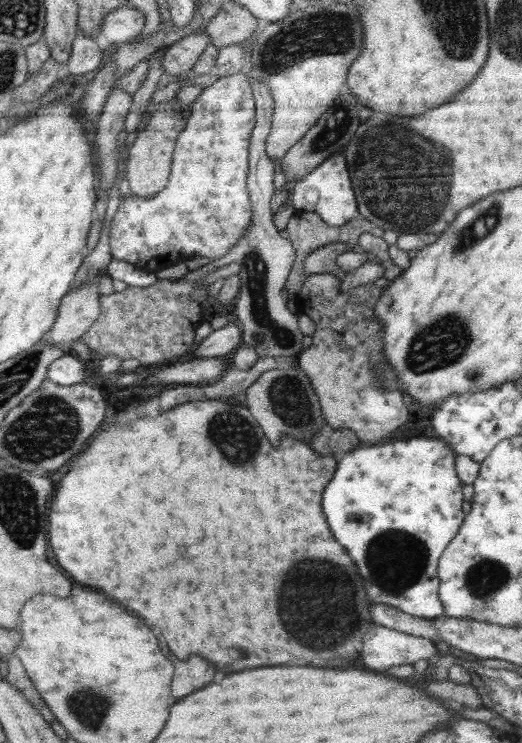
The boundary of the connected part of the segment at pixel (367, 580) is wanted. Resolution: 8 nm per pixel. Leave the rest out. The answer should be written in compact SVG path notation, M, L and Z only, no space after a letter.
M410 435L407 440L382 446L361 445L345 454L325 486L322 510L334 538L356 562L364 590L376 604L386 604L421 619L444 615L439 599L438 563L444 548L464 521L462 487L455 469L456 452L444 440Z

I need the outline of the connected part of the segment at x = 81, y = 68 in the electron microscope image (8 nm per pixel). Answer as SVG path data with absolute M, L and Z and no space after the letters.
M79 31L72 43L70 59L66 63L65 73L73 75L84 75L102 66L103 50L96 42L96 38L82 35Z

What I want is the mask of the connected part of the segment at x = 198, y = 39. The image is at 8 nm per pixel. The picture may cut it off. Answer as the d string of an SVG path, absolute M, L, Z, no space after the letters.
M208 32L203 34L192 34L188 37L178 40L173 46L165 49L162 58L162 68L165 71L164 84L168 80L176 80L176 76L181 76L193 69L204 49L210 44Z

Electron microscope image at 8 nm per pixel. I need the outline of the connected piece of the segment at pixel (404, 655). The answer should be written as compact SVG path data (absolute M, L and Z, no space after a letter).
M373 624L364 634L363 648L360 660L374 670L413 664L418 660L432 658L438 653L437 646L426 638L404 634L377 624Z

